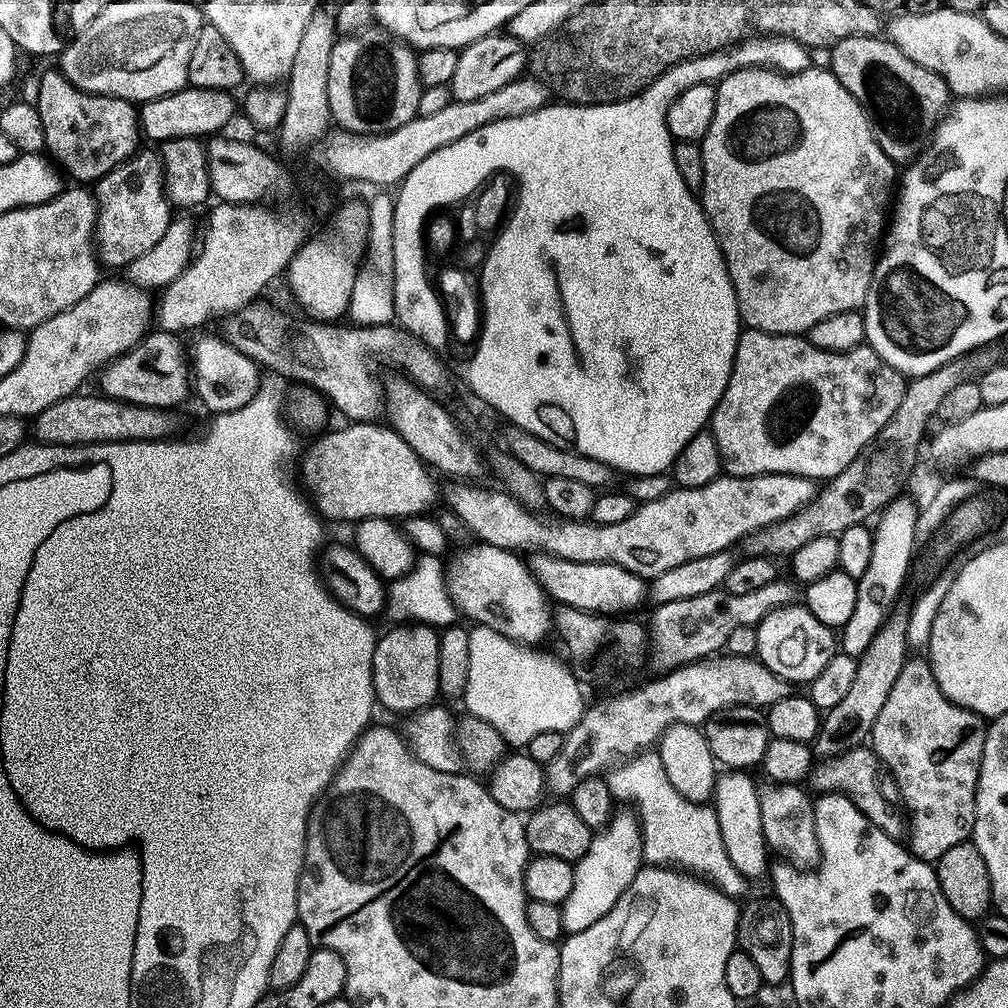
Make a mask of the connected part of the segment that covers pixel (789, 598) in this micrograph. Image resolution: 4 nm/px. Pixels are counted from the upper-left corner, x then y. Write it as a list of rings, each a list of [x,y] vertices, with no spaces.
[[[777,578],[749,594],[730,594],[719,588],[698,596],[659,604],[652,610],[654,612],[648,621],[648,663],[656,672],[667,672],[711,657],[725,647],[734,629],[742,625],[755,627],[766,614],[793,603],[797,594],[788,581]]]

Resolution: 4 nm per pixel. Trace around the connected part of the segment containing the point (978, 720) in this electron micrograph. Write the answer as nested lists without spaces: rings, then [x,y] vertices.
[[[908,658],[902,666],[901,673],[898,678],[894,678],[894,686],[890,690],[890,694],[886,694],[886,702],[882,702],[882,710],[879,710],[877,720],[870,729],[872,741],[870,747],[876,753],[876,759],[885,769],[892,771],[892,776],[896,779],[896,788],[900,791],[900,796],[904,799],[903,807],[908,807],[906,816],[906,844],[907,847],[916,855],[919,860],[929,862],[937,862],[942,858],[942,854],[946,853],[950,847],[967,841],[972,835],[972,827],[976,821],[976,783],[978,782],[978,774],[980,773],[980,759],[982,758],[982,750],[984,749],[984,733],[986,731],[985,717],[980,716],[977,712],[971,712],[969,708],[958,706],[953,700],[948,700],[942,694],[942,690],[938,686],[938,682],[932,673],[932,665],[924,658]]]

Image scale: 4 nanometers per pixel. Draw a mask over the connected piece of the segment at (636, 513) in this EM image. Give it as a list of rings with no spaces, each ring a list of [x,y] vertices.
[[[721,474],[716,477],[716,479],[711,480],[709,484],[706,486],[698,486],[697,488],[682,488],[679,486],[673,487],[673,492],[668,492],[665,494],[665,496],[660,496],[657,498],[657,500],[648,500],[645,502],[645,504],[637,503],[635,507],[633,507],[632,512],[629,516],[626,518],[622,518],[622,522],[614,522],[613,524],[594,524],[589,522],[588,520],[561,520],[559,516],[555,514],[543,514],[544,516],[539,516],[540,512],[533,510],[529,508],[528,506],[524,504],[520,504],[518,500],[515,499],[511,495],[511,493],[505,491],[505,490],[497,490],[498,492],[495,492],[492,488],[480,488],[484,486],[477,486],[475,483],[468,482],[463,485],[464,492],[452,492],[448,496],[448,501],[446,501],[447,507],[452,510],[453,514],[457,515],[458,518],[462,520],[462,522],[465,523],[465,525],[469,528],[471,535],[475,537],[479,543],[482,544],[489,544],[490,546],[498,546],[499,548],[506,548],[509,552],[515,552],[517,554],[531,554],[534,552],[548,552],[552,556],[558,556],[562,559],[569,560],[570,562],[576,562],[576,563],[610,563],[610,564],[617,564],[618,567],[624,567],[627,571],[633,572],[634,575],[643,578],[645,581],[651,582],[653,579],[655,579],[656,576],[665,574],[668,570],[673,570],[676,566],[680,566],[683,563],[690,562],[691,559],[696,558],[702,558],[704,555],[713,555],[715,552],[723,552],[725,550],[731,549],[733,546],[731,544],[739,545],[741,541],[743,541],[745,536],[749,536],[754,530],[758,530],[759,528],[765,528],[766,526],[770,526],[770,522],[782,522],[782,518],[790,518],[790,514],[794,514],[798,510],[802,510],[808,503],[811,502],[811,500],[816,497],[816,493],[818,491],[818,484],[817,481],[811,480],[808,476],[791,476],[790,474],[762,474],[761,476],[730,476],[727,474]]]

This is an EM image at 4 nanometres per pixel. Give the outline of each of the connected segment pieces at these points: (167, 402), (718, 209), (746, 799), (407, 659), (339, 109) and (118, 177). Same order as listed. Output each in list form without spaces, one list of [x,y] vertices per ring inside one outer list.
[[[149,331],[133,348],[120,353],[99,369],[100,388],[112,400],[125,400],[151,408],[175,409],[190,396],[190,360],[186,348],[170,332]]]
[[[809,66],[801,72],[778,72],[771,68],[739,68],[737,72],[731,72],[716,84],[714,122],[710,122],[710,130],[706,130],[700,149],[704,167],[704,189],[699,192],[698,199],[724,255],[728,277],[736,291],[740,323],[745,329],[757,328],[759,332],[798,336],[807,334],[814,322],[822,322],[822,318],[830,318],[830,314],[863,309],[876,269],[878,249],[886,232],[890,205],[894,200],[898,168],[887,152],[882,150],[882,146],[878,146],[864,107],[854,99],[850,90],[846,90],[846,86],[842,86],[842,82],[838,82],[832,71]]]
[[[728,770],[716,780],[712,807],[718,820],[721,849],[726,853],[729,865],[747,877],[756,880],[767,873],[770,866],[770,852],[762,834],[761,804],[758,784],[744,770]]]
[[[415,622],[403,626],[392,626],[392,629],[376,641],[372,659],[372,690],[375,699],[384,708],[393,708],[396,712],[407,713],[407,696],[437,695],[438,681],[438,642],[437,629]]]
[[[369,26],[349,36],[340,36],[330,54],[329,68],[329,110],[335,127],[360,136],[377,136],[413,120],[422,91],[417,57],[411,44],[393,36],[383,26]]]
[[[137,150],[129,160],[124,160],[117,168],[107,172],[101,180],[95,181],[94,195],[99,208],[96,214],[94,247],[101,265],[109,264],[112,268],[123,269],[130,262],[134,262],[134,258],[146,254],[150,246],[162,242],[162,234],[166,234],[174,219],[173,205],[164,190],[164,161],[159,151],[144,151]]]

